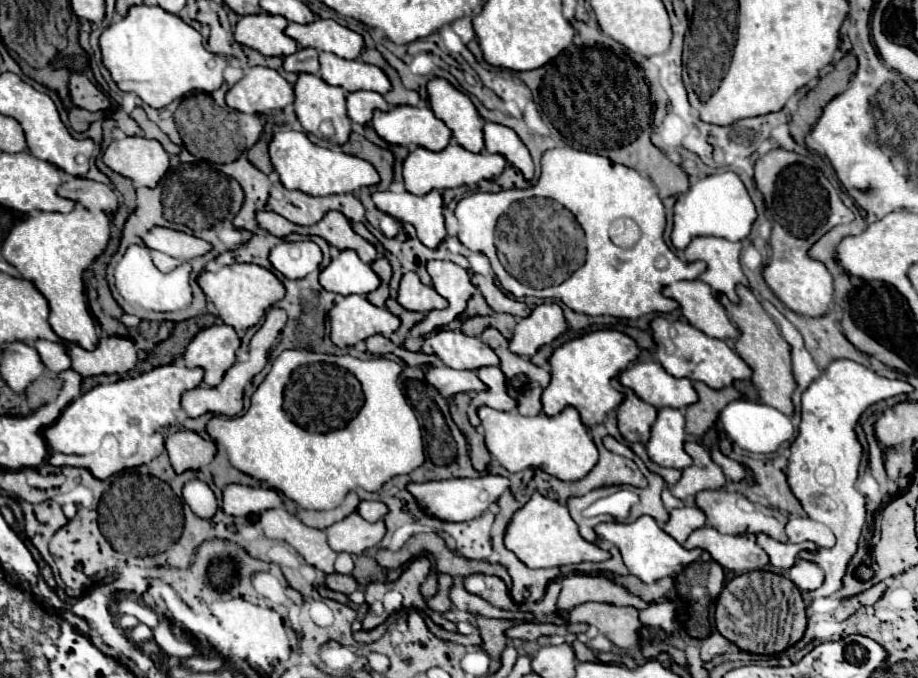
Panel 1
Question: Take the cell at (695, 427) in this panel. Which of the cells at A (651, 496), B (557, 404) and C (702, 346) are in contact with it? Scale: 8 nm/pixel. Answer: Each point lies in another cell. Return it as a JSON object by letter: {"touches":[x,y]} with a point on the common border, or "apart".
{"A":"apart","B":"apart","C":{"touches":[710,386]}}

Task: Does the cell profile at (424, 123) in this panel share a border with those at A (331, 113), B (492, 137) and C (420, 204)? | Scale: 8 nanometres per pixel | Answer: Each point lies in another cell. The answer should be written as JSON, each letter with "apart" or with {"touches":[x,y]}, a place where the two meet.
{"A":"apart","B":"apart","C":"apart"}

